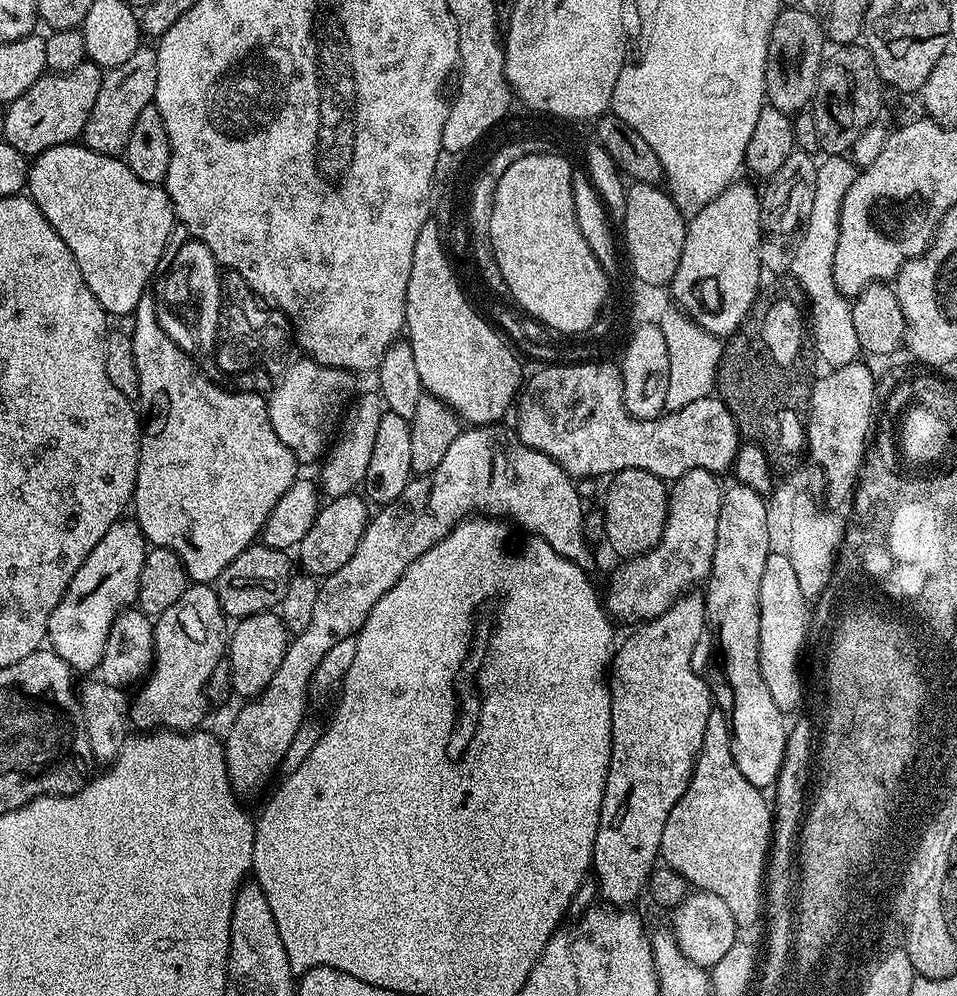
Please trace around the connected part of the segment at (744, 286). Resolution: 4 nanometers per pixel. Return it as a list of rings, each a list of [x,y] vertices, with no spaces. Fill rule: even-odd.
[[[733,182],[699,212],[691,213],[682,258],[670,291],[677,305],[710,334],[727,338],[740,329],[761,291],[760,197],[752,184]]]

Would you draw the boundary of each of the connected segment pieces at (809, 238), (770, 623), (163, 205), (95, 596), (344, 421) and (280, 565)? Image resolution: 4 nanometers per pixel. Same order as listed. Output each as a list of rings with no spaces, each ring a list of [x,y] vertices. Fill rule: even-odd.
[[[847,155],[828,156],[819,161],[814,186],[814,206],[810,209],[810,222],[804,228],[802,238],[798,242],[798,254],[794,254],[791,267],[793,271],[798,270],[796,280],[799,288],[804,291],[806,304],[810,309],[810,340],[811,343],[812,340],[816,343],[815,355],[819,359],[821,356],[828,366],[853,363],[862,352],[851,317],[852,305],[840,293],[832,277],[834,250],[838,246],[840,233],[842,202],[846,198],[846,190],[850,190],[850,186],[856,181],[858,175],[858,168],[855,168],[848,159]]]
[[[774,550],[766,558],[766,570],[762,570],[762,586],[758,590],[760,622],[758,624],[758,658],[762,670],[762,682],[766,682],[774,703],[785,714],[791,714],[804,696],[804,680],[800,677],[800,655],[804,652],[804,639],[808,636],[808,608],[810,602],[798,586],[794,566],[790,566],[787,551]]]
[[[73,142],[50,146],[50,150],[36,155],[28,165],[26,192],[38,206],[38,210],[46,214],[46,222],[50,222],[62,242],[66,242],[70,254],[74,254],[78,270],[82,270],[82,278],[86,286],[90,286],[90,294],[98,298],[109,317],[131,317],[142,294],[149,291],[148,283],[151,282],[152,275],[164,256],[164,247],[172,236],[172,223],[175,225],[178,220],[163,187],[142,181],[119,156],[98,154],[86,148],[83,143]]]
[[[135,519],[116,520],[106,530],[106,538],[78,566],[78,574],[74,574],[66,594],[62,594],[62,602],[54,606],[54,614],[48,619],[47,643],[77,673],[99,669],[106,638],[110,638],[110,626],[114,626],[118,614],[136,604],[138,578],[142,578],[142,562],[148,550]]]
[[[379,391],[362,392],[351,401],[350,407],[345,411],[338,425],[338,431],[319,465],[321,468],[318,484],[325,497],[347,496],[355,493],[358,486],[363,485],[366,466],[370,466],[370,453],[374,451],[374,437],[378,430],[378,422],[386,407]]]
[[[262,542],[251,544],[215,580],[216,597],[225,617],[243,618],[259,612],[279,609],[282,598],[286,598],[286,586],[290,586],[294,575],[288,552],[279,552]]]

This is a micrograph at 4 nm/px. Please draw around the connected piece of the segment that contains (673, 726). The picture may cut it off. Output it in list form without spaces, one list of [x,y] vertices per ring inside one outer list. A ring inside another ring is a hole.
[[[685,594],[680,599],[675,600],[661,616],[655,616],[653,620],[641,623],[640,628],[624,645],[615,649],[610,665],[610,675],[608,677],[608,689],[612,699],[612,757],[608,767],[608,777],[604,787],[604,797],[602,798],[602,810],[600,811],[600,821],[598,822],[598,834],[594,838],[594,854],[592,855],[591,871],[596,872],[596,884],[600,887],[600,892],[605,896],[607,903],[612,906],[632,906],[636,899],[647,889],[648,880],[652,876],[653,868],[657,867],[660,860],[660,843],[662,842],[662,830],[666,827],[666,818],[670,818],[670,810],[682,798],[686,786],[692,777],[692,771],[696,765],[696,759],[702,746],[702,734],[706,734],[706,718],[714,711],[714,692],[707,679],[703,680],[698,673],[692,669],[692,651],[696,648],[696,643],[700,640],[700,635],[706,632],[706,613],[704,610],[703,595]]]

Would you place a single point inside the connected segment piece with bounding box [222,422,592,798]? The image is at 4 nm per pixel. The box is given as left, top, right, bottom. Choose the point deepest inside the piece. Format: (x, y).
(488, 469)

